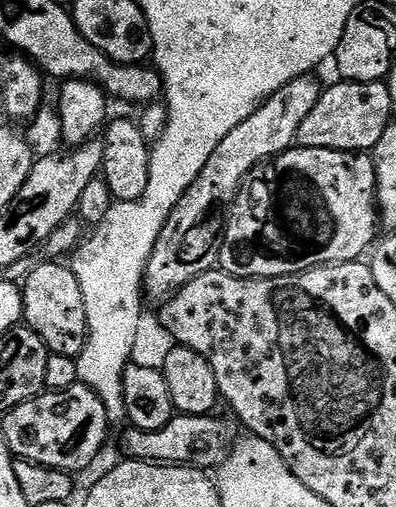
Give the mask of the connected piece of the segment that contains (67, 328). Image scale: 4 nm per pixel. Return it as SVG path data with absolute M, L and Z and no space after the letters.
M38 265L26 277L26 285L21 286L22 291L22 316L25 324L29 325L40 339L50 348L51 353L68 355L77 359L82 354L88 336L88 315L84 311L84 295L80 295L80 283L76 283L73 268L62 265Z

